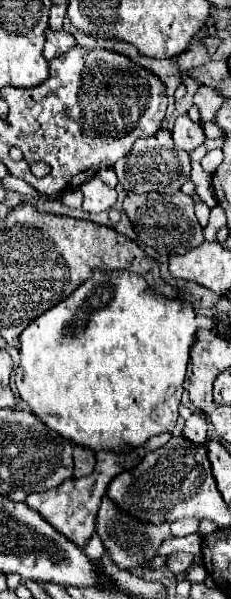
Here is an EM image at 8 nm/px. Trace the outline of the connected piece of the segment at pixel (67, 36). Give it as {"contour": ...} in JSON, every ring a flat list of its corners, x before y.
{"contour":[[47,31,47,41,45,41,43,57,45,57,47,61,51,61,51,59,63,55,65,51,73,49,75,45,77,45,77,41,75,41,75,37,73,37,71,33,65,33,65,31,57,31,57,33]]}

